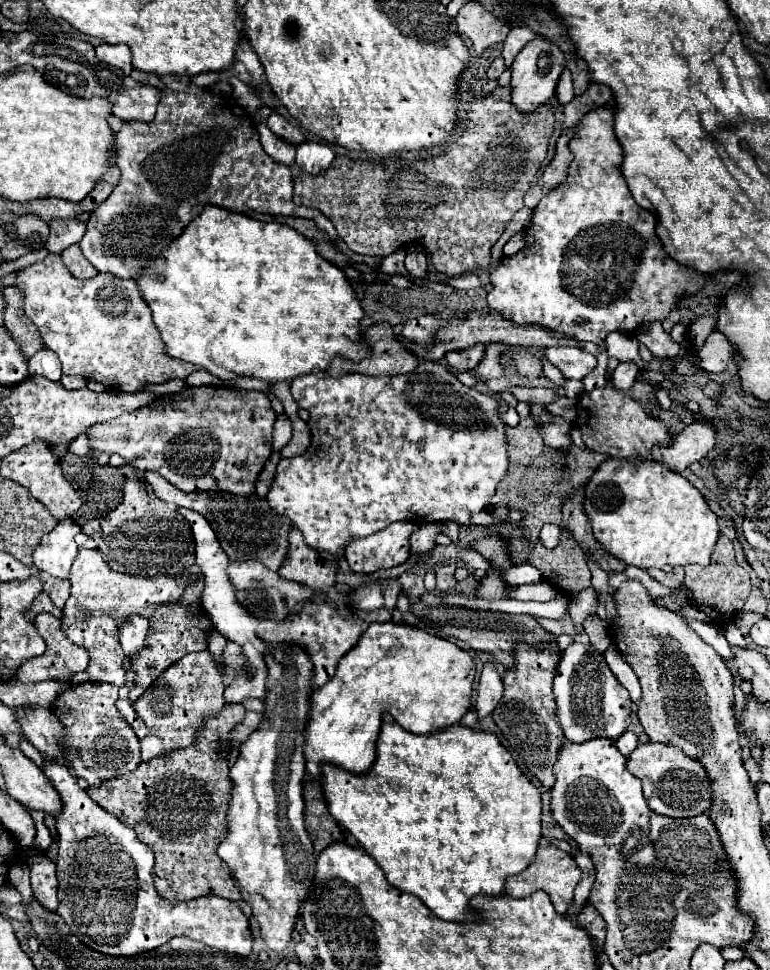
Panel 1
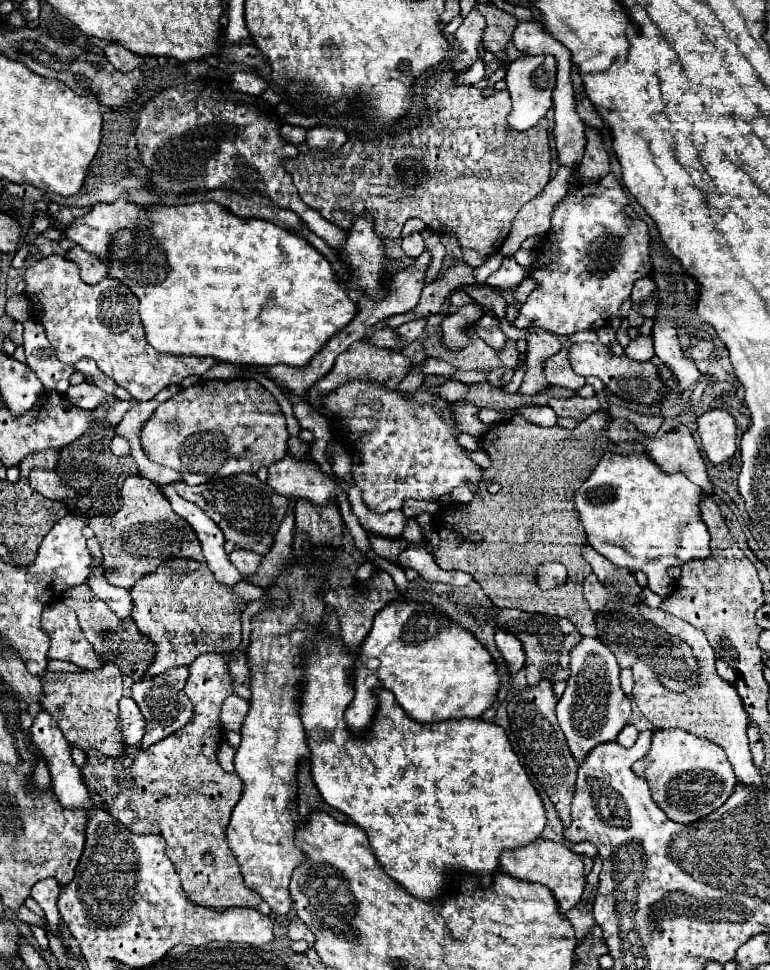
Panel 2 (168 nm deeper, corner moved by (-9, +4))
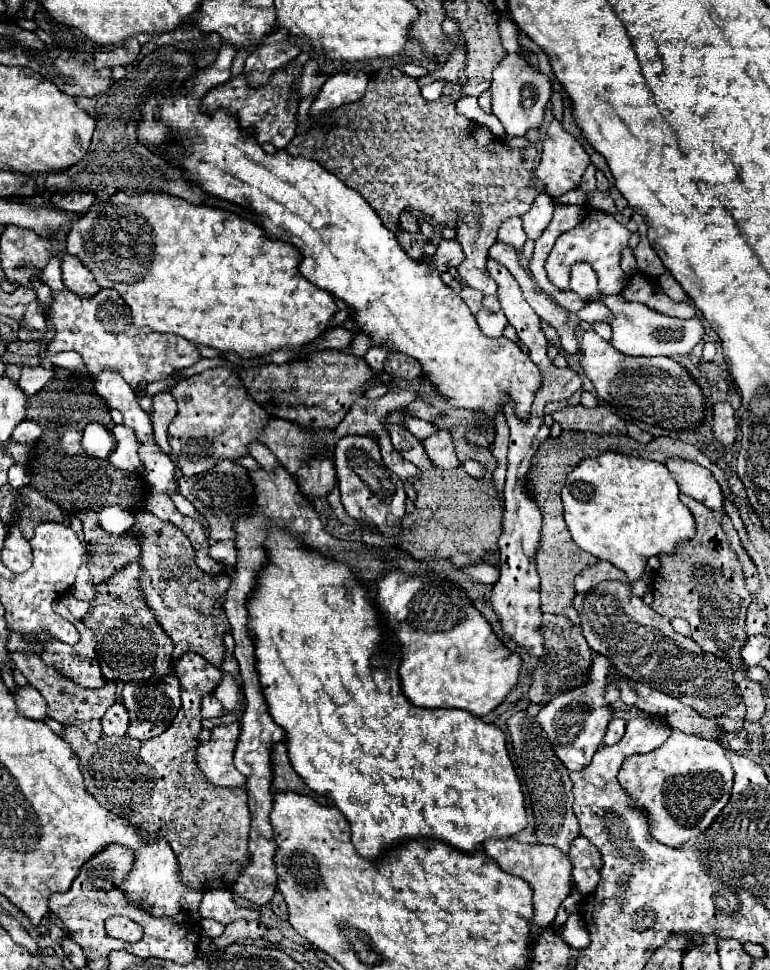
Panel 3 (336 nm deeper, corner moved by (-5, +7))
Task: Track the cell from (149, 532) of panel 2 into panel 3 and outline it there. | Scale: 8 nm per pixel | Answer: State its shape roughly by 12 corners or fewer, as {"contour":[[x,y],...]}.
{"contour":[[139,534],[85,538],[91,580],[101,584],[141,556]]}

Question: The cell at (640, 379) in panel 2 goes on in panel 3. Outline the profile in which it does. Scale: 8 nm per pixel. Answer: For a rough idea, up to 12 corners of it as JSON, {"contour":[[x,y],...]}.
{"contour":[[593,330],[577,356],[597,398],[691,430],[699,386],[673,358],[627,356]]}

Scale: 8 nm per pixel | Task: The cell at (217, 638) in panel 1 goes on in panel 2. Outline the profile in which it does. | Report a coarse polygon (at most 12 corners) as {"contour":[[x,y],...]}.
{"contour":[[221,653],[189,665],[195,717],[83,781],[161,835],[189,901],[257,907],[227,845],[243,781],[215,757],[235,693]]}

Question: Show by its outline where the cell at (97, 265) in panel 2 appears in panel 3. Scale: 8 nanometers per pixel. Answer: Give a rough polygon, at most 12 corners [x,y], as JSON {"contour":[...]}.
{"contour":[[63,254],[63,282],[81,296],[99,284],[77,256]]}

